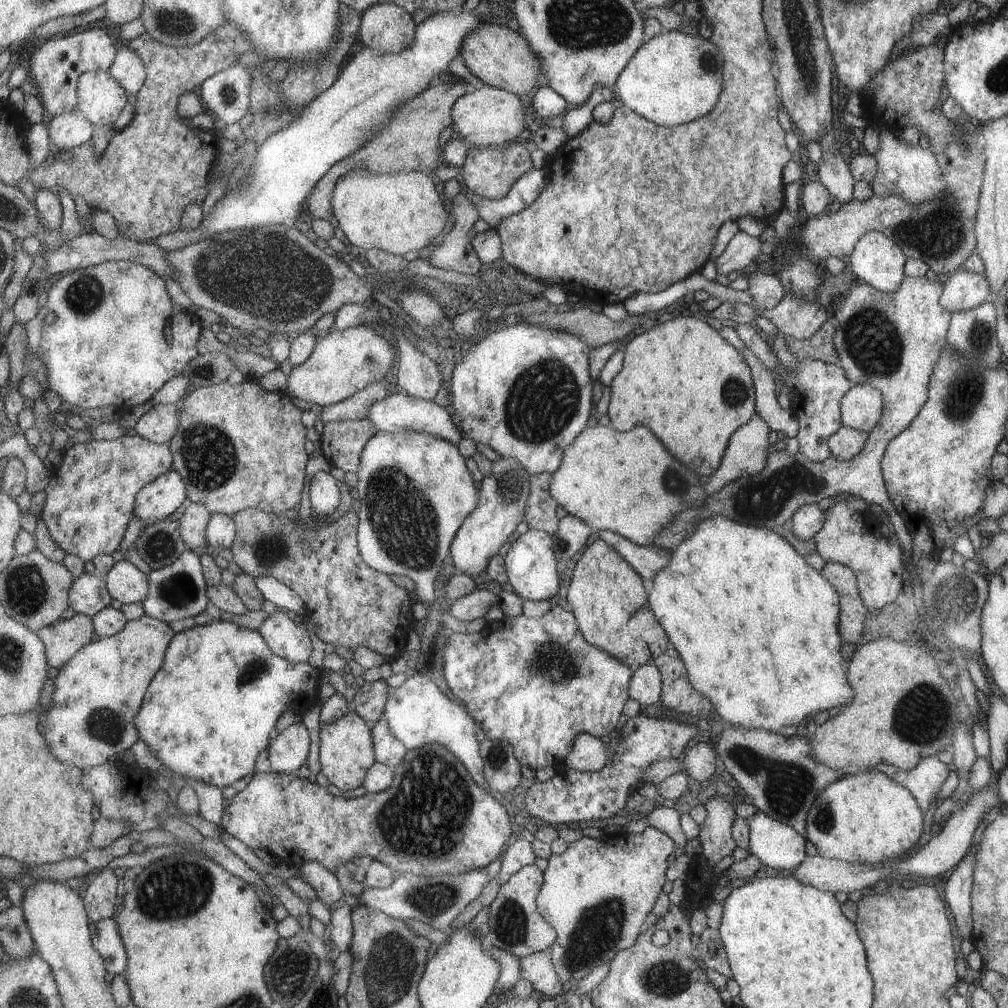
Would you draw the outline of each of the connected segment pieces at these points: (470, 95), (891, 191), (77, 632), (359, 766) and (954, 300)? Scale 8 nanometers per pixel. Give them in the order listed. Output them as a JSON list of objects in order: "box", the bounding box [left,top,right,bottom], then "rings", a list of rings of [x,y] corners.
[{"box":[449,84,523,147],"rings":[[[486,84],[462,95],[449,113],[449,121],[455,136],[476,147],[494,147],[513,142],[513,138],[523,130],[523,112],[517,95],[507,94]]]},{"box":[870,126,946,204],"rings":[[[885,126],[879,128],[879,146],[875,152],[875,178],[870,182],[875,196],[900,196],[908,200],[909,204],[923,204],[927,200],[935,200],[946,191],[946,181],[937,164],[935,154],[919,145],[909,146],[907,142],[897,140],[897,137]]]},{"box":[37,613,96,670],"rings":[[[77,613],[70,620],[60,619],[37,634],[46,645],[49,665],[60,670],[93,642],[96,631],[91,617]]]},{"box":[318,712,375,792],"rings":[[[347,712],[333,723],[321,723],[319,739],[318,762],[327,783],[342,792],[359,787],[369,766],[375,763],[371,729],[367,727],[367,722],[354,712]]]},{"box":[939,269,991,312],"rings":[[[957,269],[949,276],[941,278],[944,285],[939,304],[949,312],[968,311],[977,307],[991,294],[984,275]]]}]

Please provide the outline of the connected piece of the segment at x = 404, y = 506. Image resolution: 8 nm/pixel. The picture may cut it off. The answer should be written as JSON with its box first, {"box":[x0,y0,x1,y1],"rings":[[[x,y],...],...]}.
{"box":[352,429,479,606],"rings":[[[404,429],[397,433],[387,433],[384,431],[377,431],[368,440],[359,456],[358,470],[356,471],[357,486],[352,490],[353,495],[357,492],[357,498],[359,500],[359,506],[355,506],[356,516],[359,518],[359,527],[356,529],[356,542],[360,552],[361,558],[364,560],[364,564],[369,566],[376,572],[381,572],[387,575],[402,575],[411,579],[415,584],[415,596],[414,603],[423,603],[429,606],[429,602],[435,600],[435,594],[433,594],[433,580],[435,576],[439,574],[439,566],[441,560],[447,556],[447,548],[449,542],[455,539],[456,532],[460,529],[460,525],[464,523],[464,520],[475,510],[475,500],[478,500],[479,494],[475,494],[475,486],[473,486],[473,480],[465,468],[465,460],[463,456],[457,452],[457,448],[453,448],[453,444],[447,440],[420,432]]]}

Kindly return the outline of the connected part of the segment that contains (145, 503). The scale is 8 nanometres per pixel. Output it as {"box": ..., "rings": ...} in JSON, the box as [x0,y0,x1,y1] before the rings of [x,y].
{"box":[133,470,187,526],"rings":[[[169,470],[137,491],[133,516],[146,526],[165,520],[180,507],[186,496],[187,488],[180,473]]]}

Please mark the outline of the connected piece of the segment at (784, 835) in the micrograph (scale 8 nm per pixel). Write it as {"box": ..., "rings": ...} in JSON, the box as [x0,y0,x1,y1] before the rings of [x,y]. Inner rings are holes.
{"box":[745,811,806,870],"rings":[[[757,811],[745,819],[748,829],[748,852],[755,855],[761,864],[778,870],[794,870],[806,858],[804,845],[806,840],[793,828],[775,821],[763,812]]]}

